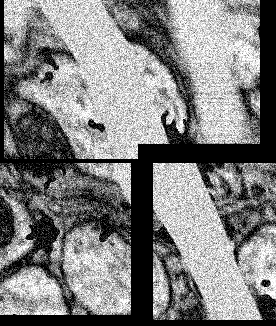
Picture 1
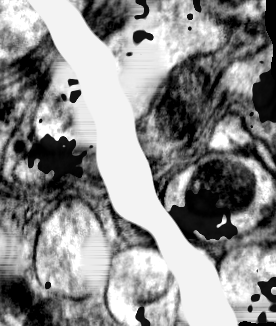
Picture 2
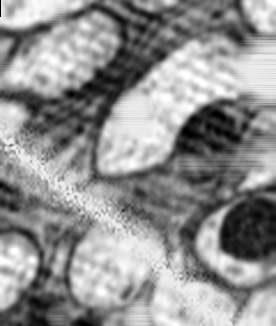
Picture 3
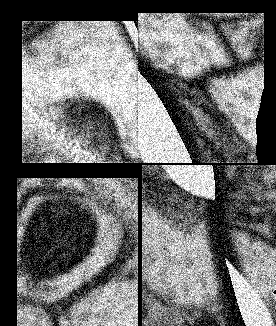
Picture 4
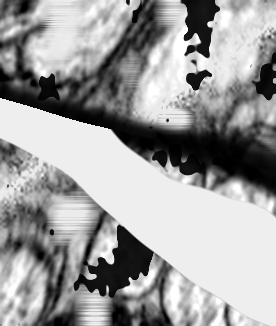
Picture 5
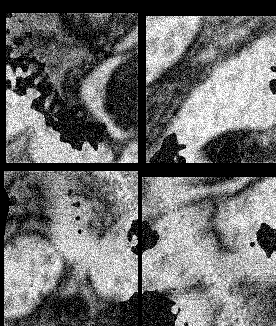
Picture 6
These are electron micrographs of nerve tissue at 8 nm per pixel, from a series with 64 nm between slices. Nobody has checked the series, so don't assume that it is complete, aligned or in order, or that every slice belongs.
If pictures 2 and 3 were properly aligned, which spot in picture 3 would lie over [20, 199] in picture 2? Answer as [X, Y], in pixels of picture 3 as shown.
[55, 215]

